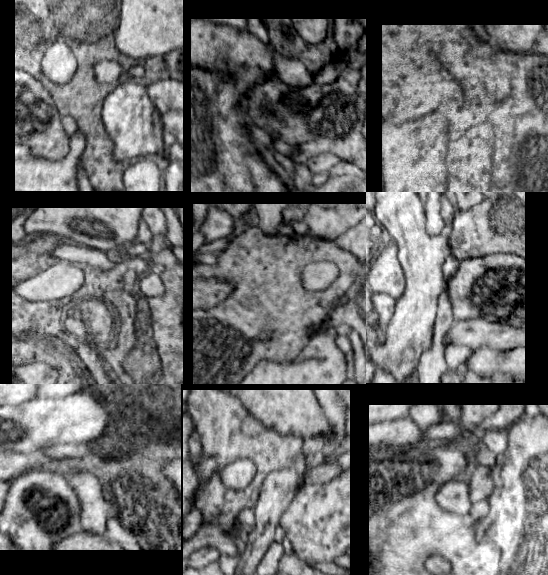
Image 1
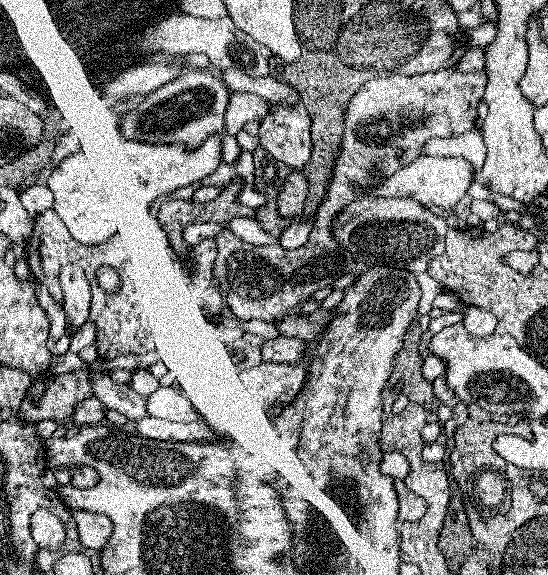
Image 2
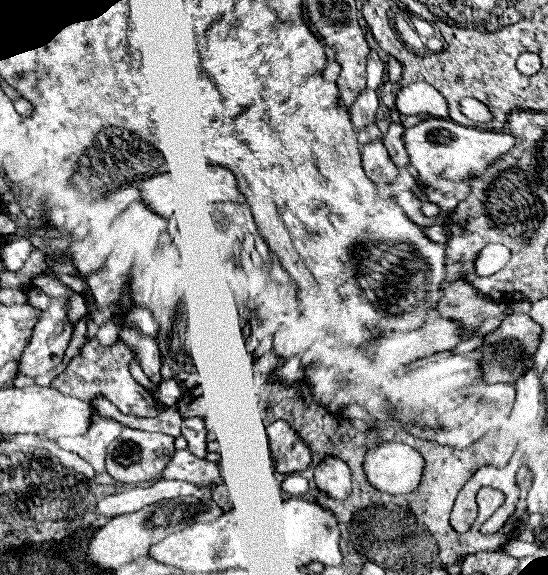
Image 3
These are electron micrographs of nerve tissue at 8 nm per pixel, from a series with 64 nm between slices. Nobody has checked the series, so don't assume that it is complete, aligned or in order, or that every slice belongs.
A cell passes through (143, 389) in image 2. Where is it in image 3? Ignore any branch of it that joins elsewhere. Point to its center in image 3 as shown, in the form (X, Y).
(105, 285)

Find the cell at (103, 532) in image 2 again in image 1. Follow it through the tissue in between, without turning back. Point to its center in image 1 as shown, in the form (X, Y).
(435, 566)

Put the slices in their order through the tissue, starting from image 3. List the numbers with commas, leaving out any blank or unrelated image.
3, 1, 2

